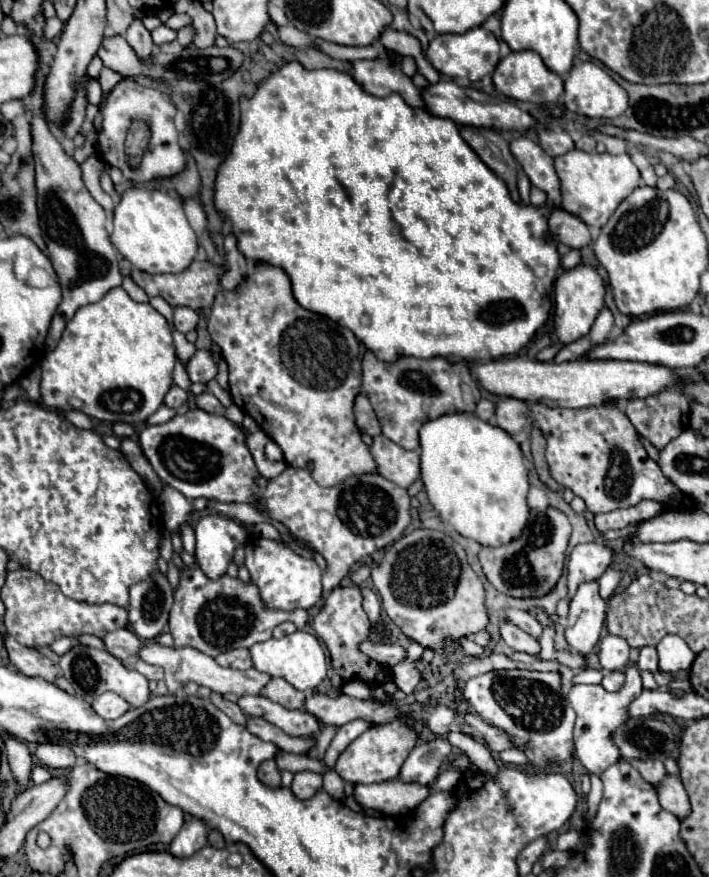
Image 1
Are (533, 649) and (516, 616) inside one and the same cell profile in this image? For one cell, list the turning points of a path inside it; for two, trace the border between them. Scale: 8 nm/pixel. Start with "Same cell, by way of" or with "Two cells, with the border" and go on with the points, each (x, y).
Two cells, with the border (502, 617), (506, 619), (506, 621), (512, 622), (516, 627), (519, 627), (521, 630), (524, 630), (526, 633), (529, 633), (532, 637), (539, 639)

